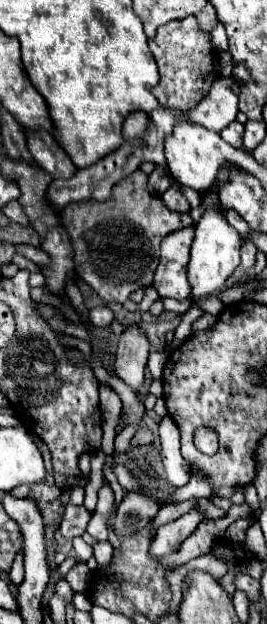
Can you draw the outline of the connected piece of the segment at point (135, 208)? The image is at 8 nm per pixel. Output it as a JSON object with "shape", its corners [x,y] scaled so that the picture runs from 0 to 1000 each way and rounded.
{"shape":[[[506,274],[491,284],[468,284],[468,293],[453,290],[431,296],[416,316],[386,325],[371,322],[288,322],[236,335],[228,354],[243,367],[266,377],[266,393],[281,399],[281,434],[296,444],[311,444],[318,454],[333,454],[356,470],[393,479],[401,486],[468,486],[483,470],[558,460],[573,454],[573,438],[596,425],[596,393],[603,383],[663,367],[723,364],[723,351],[708,341],[655,341],[633,338],[610,329],[610,319],[588,313],[566,313],[543,300],[543,277]]]}

